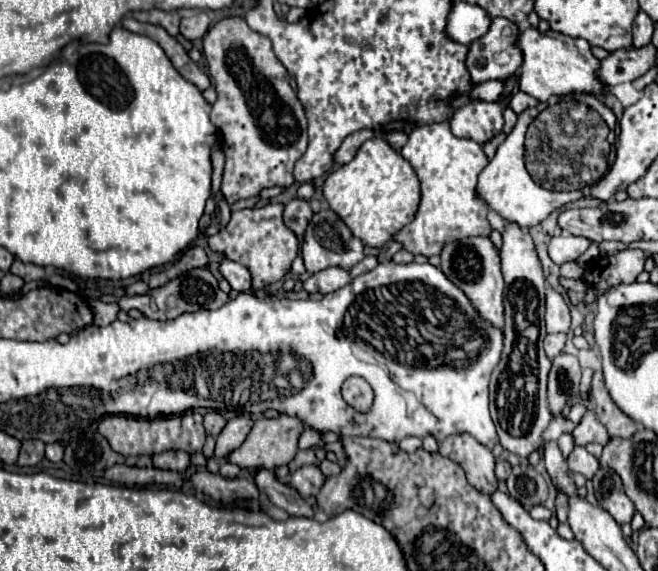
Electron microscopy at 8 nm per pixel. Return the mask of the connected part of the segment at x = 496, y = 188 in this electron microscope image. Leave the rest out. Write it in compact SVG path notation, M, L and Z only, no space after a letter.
M553 95L545 103L539 103L538 107L528 109L518 115L518 123L512 129L512 133L506 137L506 141L498 147L494 159L484 167L484 171L478 177L476 185L476 195L486 203L488 209L496 211L506 223L516 223L518 227L534 227L540 221L544 221L552 211L564 207L566 203L578 201L586 195L586 189L575 191L546 191L538 187L532 177L528 175L524 167L524 135L532 119L535 119L545 108L560 101L558 96Z

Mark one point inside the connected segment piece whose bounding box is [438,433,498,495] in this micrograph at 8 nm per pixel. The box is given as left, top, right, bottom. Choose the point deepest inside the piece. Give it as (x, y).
(477, 461)

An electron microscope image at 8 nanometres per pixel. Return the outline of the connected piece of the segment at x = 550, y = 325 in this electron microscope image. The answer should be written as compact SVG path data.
M554 289L546 295L546 331L548 333L568 333L570 329L570 309L566 299Z

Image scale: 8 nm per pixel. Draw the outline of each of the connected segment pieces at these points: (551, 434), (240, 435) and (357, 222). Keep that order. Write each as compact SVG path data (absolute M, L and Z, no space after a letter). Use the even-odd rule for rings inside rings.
M560 413L560 415L552 419L545 432L542 433L542 439L544 439L545 442L557 440L563 433L571 433L574 427L576 427L576 424L566 419Z
M234 417L226 423L226 427L222 429L222 433L216 437L216 461L224 461L224 457L234 451L236 447L240 447L246 439L246 435L250 433L252 427L252 419L250 417Z
M372 137L362 143L350 163L326 177L322 193L330 209L348 225L354 237L362 239L364 245L380 249L396 231L414 219L420 203L420 181L412 165L398 151L384 139Z

